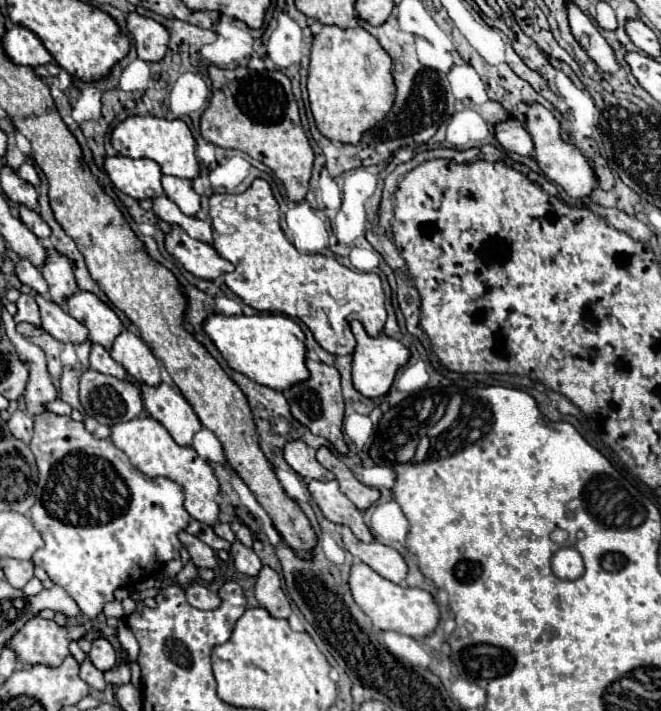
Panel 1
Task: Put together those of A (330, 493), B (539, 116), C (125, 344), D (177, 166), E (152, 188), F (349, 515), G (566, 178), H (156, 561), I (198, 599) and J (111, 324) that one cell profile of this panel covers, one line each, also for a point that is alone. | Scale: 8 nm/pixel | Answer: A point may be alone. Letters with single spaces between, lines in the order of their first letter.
A F
B G
C
D
E
H
I
J

